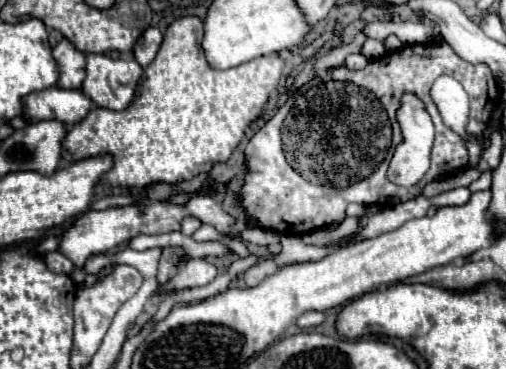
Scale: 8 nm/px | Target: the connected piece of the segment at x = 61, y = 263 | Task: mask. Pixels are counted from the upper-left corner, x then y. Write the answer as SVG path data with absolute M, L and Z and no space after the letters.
M55 251L55 253L45 253L43 255L43 259L47 261L47 265L49 265L49 269L51 271L55 271L55 273L71 273L73 271L73 265L71 265L71 261L67 261L67 257L65 255L61 255L59 251Z

